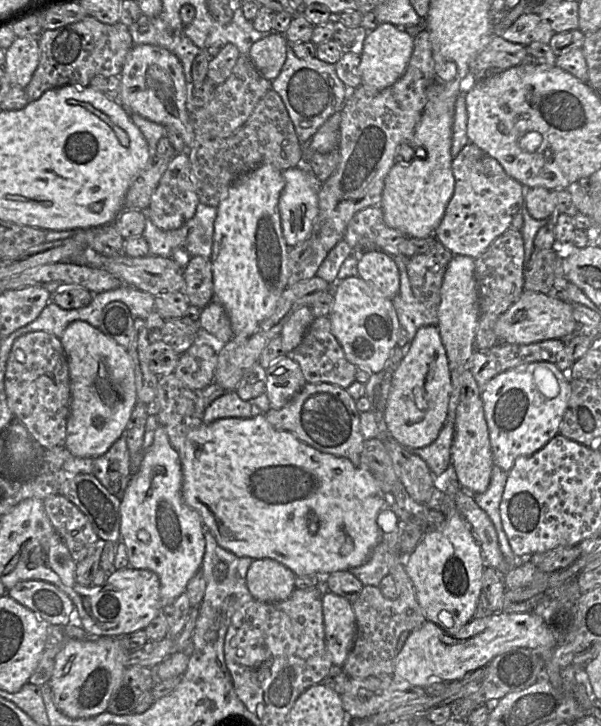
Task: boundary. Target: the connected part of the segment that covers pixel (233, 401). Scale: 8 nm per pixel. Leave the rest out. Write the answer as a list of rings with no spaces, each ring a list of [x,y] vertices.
[[[227,391],[205,408],[203,423],[210,424],[222,418],[250,417],[252,417],[251,403],[242,400],[235,391]]]

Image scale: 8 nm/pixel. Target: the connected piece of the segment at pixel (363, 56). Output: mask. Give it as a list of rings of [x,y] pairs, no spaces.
[[[380,23],[375,29],[367,32],[360,53],[360,86],[368,93],[378,93],[402,77],[413,52],[414,39],[405,30],[390,23]]]

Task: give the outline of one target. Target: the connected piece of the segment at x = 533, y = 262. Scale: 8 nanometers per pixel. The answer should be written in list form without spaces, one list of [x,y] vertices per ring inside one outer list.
[[[533,249],[524,274],[524,289],[551,294],[555,280],[555,266],[558,252],[551,249]]]

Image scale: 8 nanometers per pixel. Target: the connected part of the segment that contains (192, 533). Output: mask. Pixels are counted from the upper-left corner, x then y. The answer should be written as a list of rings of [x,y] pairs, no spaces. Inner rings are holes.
[[[158,424],[153,442],[121,498],[120,534],[129,567],[150,570],[158,576],[162,608],[186,591],[189,580],[202,567],[205,552],[204,524],[198,512],[185,503],[182,481],[179,455]]]

